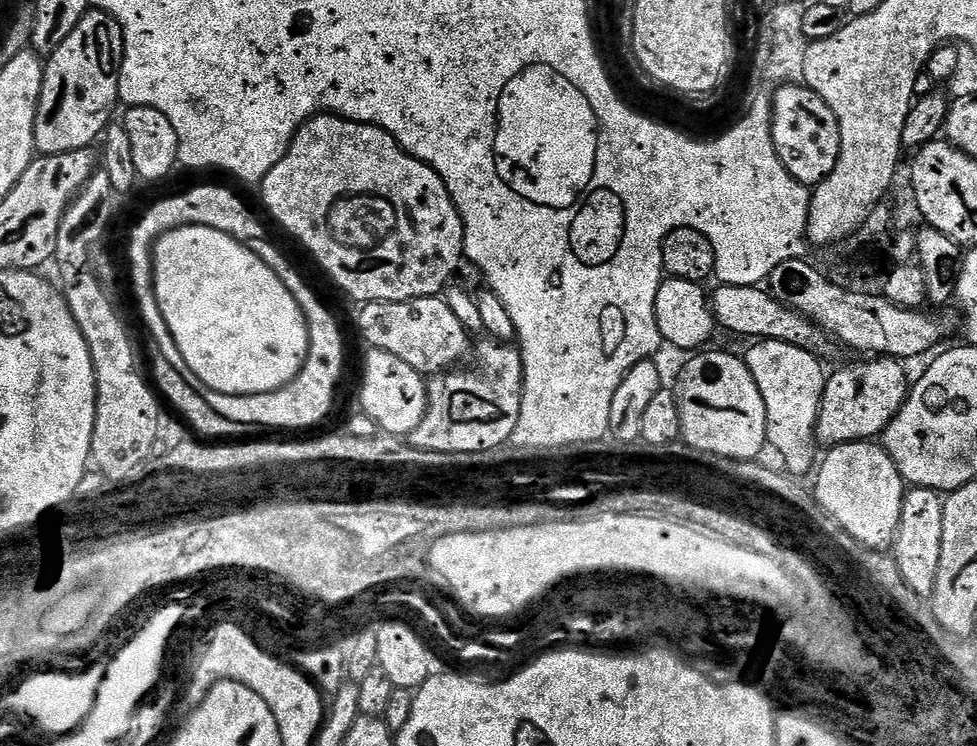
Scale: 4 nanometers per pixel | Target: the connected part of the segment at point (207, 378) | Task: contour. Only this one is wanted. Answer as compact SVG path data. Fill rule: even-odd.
M187 224L185 228L176 228L173 232L166 232L156 242L152 254L152 284L156 288L158 306L162 310L162 318L166 318L166 326L170 334L174 334L174 342L178 342L178 350L182 350L182 358L186 358L186 366L194 370L197 381L205 384L207 388L218 390L222 394L238 394L239 396L253 396L254 394L266 394L277 392L279 388L286 388L295 381L300 367L308 359L308 318L305 312L298 306L294 294L286 290L286 286L262 262L262 258L256 256L255 251L247 243L230 238L213 228L206 226L194 226Z

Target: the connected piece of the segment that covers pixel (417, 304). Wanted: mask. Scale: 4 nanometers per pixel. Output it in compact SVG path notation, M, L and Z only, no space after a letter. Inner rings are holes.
M427 296L426 298L414 298L406 302L370 302L359 309L360 317L356 324L360 327L360 336L365 340L368 348L386 350L386 354L394 354L394 358L402 358L402 362L407 362L409 366L414 366L421 376L431 378L441 375L445 370L452 370L464 355L469 355L470 344L468 340L470 333L464 329L462 322L454 315L454 310L450 310L447 299L440 296Z

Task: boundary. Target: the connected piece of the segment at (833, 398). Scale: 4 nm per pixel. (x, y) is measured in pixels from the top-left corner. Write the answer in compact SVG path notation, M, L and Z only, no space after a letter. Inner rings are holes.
M893 357L867 360L846 366L825 379L815 428L816 441L823 449L879 437L904 404L908 393L905 367Z

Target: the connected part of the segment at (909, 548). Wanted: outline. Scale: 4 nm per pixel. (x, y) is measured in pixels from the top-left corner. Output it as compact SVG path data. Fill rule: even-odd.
M909 487L904 494L900 521L896 527L894 559L906 586L923 598L931 597L934 578L938 572L938 558L942 558L942 514L944 500L941 493L929 488Z

